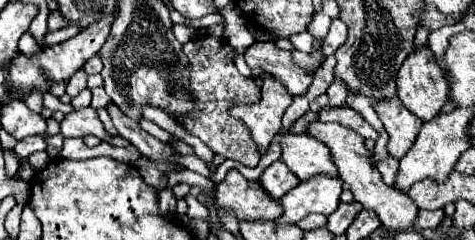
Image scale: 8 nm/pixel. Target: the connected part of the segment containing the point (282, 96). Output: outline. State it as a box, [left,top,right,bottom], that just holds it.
[233,72,293,154]

